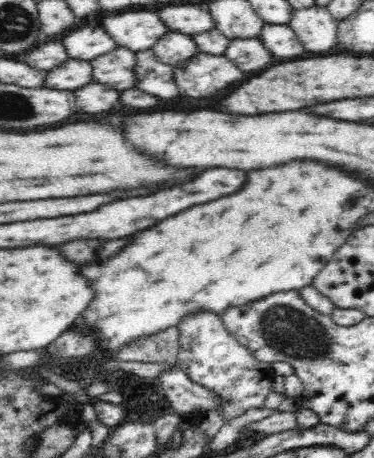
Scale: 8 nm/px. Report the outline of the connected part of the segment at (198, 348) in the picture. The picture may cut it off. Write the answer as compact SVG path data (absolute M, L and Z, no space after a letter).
M197 313L185 317L179 323L178 363L182 371L199 389L209 390L219 403L213 407L221 414L224 423L235 419L249 409L265 408L265 399L272 391L272 369L267 362L259 361L244 345L241 345L224 326L221 315Z

